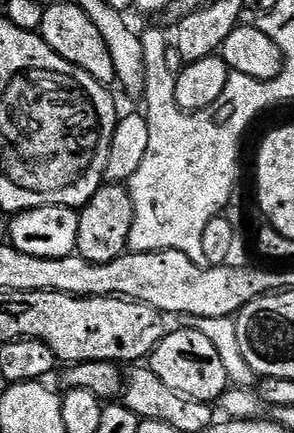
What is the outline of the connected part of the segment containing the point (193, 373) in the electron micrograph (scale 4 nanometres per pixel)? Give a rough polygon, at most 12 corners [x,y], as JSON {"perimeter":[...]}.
{"perimeter":[[195,328],[171,330],[146,359],[162,384],[209,404],[230,379]]}

